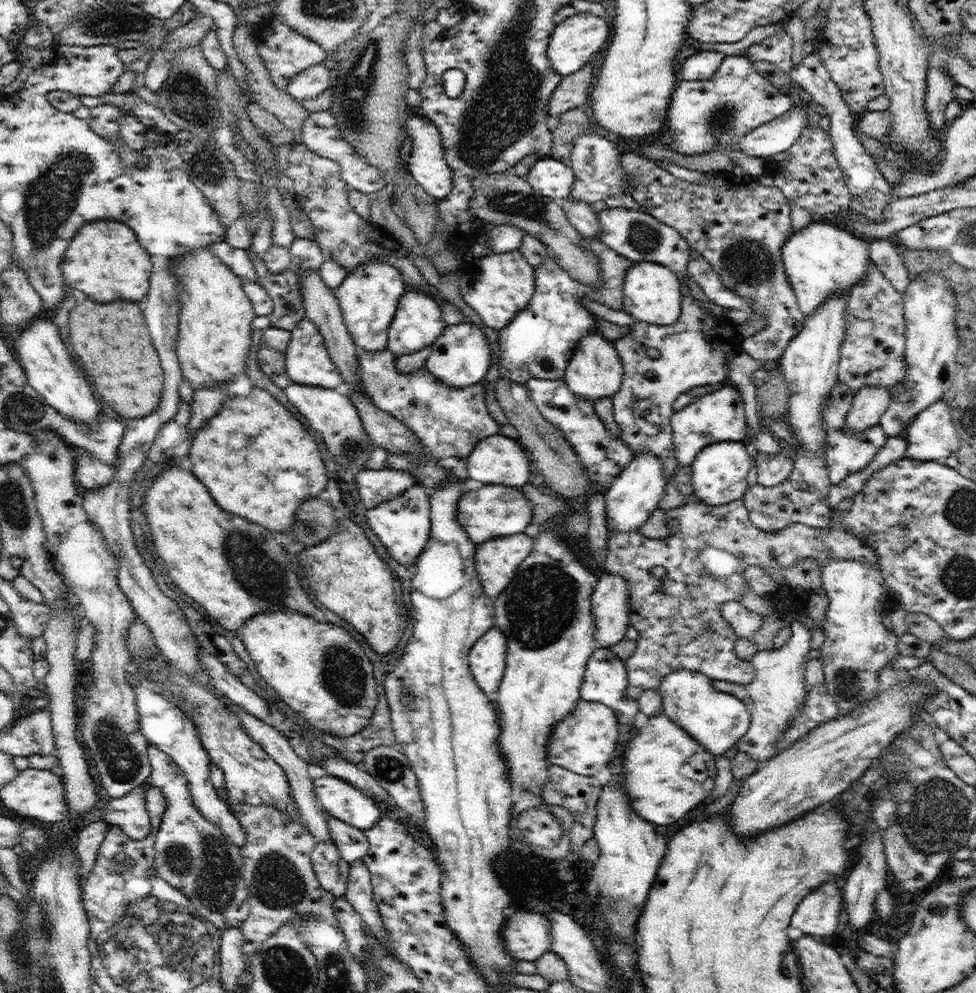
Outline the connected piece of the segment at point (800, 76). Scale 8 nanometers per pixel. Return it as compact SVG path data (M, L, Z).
M814 50L809 54L805 54L802 63L793 66L788 73L791 76L791 81L800 84L804 88L804 94L814 102L822 105L825 114L830 116L829 132L830 140L832 140L834 146L834 156L836 156L844 174L843 178L847 190L850 190L850 194L852 194L849 208L864 214L872 222L882 222L884 220L884 208L894 200L890 195L890 183L884 178L882 171L878 169L874 157L866 151L862 141L856 136L856 115L842 99L841 90L830 78L830 72L826 70L824 63L820 61L820 55Z

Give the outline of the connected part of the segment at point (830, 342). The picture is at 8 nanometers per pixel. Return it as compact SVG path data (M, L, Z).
M836 292L824 302L809 318L805 317L803 326L798 335L788 343L785 352L778 361L778 366L784 374L784 379L790 387L790 406L788 406L788 422L793 428L794 437L800 442L801 449L796 452L793 460L793 469L786 480L778 486L762 486L756 483L750 486L744 493L744 506L748 508L749 518L766 532L778 531L792 523L804 523L814 528L828 528L832 519L832 508L828 502L828 491L831 489L831 482L826 466L826 454L824 454L825 431L822 424L822 407L826 405L830 391L834 383L838 381L838 370L840 361L840 346L844 343L847 326L847 303L849 292Z

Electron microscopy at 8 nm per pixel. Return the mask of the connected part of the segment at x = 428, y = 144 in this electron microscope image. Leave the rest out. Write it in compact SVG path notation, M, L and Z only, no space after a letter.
M410 113L408 120L406 120L406 132L412 136L412 148L407 162L407 170L410 176L431 197L442 199L448 196L454 186L454 180L452 180L454 174L452 168L448 166L448 162L444 160L444 146L438 126L426 116L418 118L418 116Z

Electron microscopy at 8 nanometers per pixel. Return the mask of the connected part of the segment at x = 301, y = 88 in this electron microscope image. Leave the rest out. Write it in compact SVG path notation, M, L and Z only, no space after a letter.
M322 62L296 73L285 90L296 100L315 99L329 88L329 80L329 65Z

